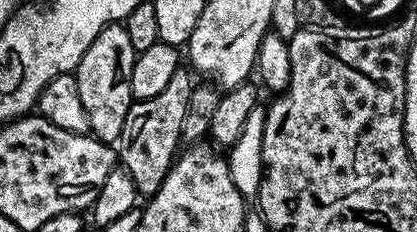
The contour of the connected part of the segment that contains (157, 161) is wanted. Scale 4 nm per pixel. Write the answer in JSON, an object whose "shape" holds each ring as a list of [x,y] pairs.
{"shape":[[[187,70],[176,71],[162,93],[149,99],[135,100],[126,113],[126,125],[122,125],[118,140],[118,163],[123,171],[130,173],[141,196],[151,197],[158,193],[162,181],[166,181],[166,173],[172,168],[172,160],[178,154],[182,143],[182,116],[186,114],[186,105],[194,86],[194,79],[191,78],[193,76]]]}

